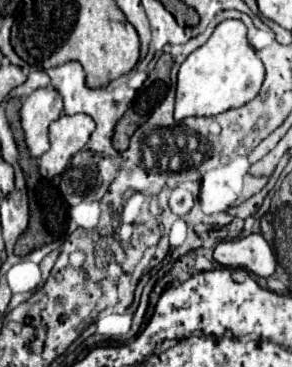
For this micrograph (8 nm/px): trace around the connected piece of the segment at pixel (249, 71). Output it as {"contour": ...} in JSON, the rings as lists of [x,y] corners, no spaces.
{"contour":[[[225,19],[215,27],[205,45],[195,49],[181,65],[177,75],[175,119],[211,117],[249,103],[261,89],[263,63],[247,43],[247,27],[239,19]]]}

